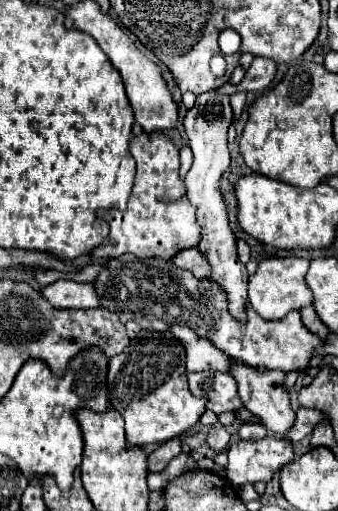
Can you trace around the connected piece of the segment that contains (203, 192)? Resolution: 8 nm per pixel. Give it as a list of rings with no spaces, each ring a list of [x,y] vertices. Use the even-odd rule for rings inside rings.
[[[207,91],[201,93],[195,101],[195,105],[187,111],[185,119],[183,119],[183,127],[189,139],[189,145],[193,149],[193,165],[189,169],[189,173],[185,175],[185,185],[187,185],[187,197],[189,201],[199,207],[197,211],[197,223],[201,225],[201,241],[197,243],[197,249],[201,255],[205,255],[205,259],[211,265],[211,273],[209,273],[209,281],[213,281],[215,285],[219,285],[225,295],[227,295],[227,309],[229,315],[235,321],[241,321],[245,325],[247,315],[247,281],[249,281],[249,273],[245,269],[245,265],[239,261],[237,257],[237,237],[229,225],[229,211],[227,211],[227,203],[223,199],[223,193],[219,189],[219,179],[221,175],[227,171],[229,167],[229,149],[227,149],[227,129],[233,121],[233,109],[231,109],[231,101],[229,95],[221,95],[215,91]]]

